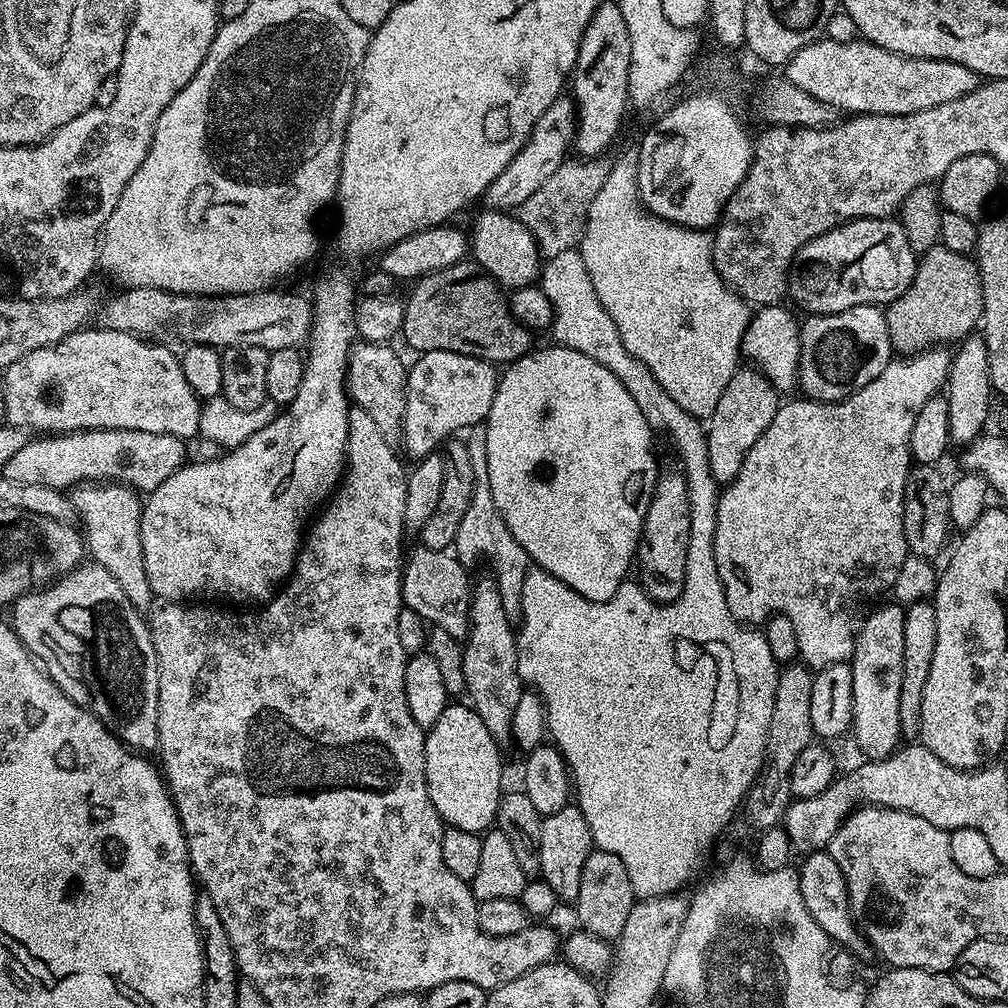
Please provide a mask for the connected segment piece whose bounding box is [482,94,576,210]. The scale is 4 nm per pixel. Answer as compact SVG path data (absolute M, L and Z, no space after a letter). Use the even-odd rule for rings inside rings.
M561 94L546 114L538 118L530 138L520 147L518 154L514 154L510 166L506 166L506 170L502 170L502 174L498 174L498 178L494 178L485 189L482 195L483 202L488 203L485 205L492 210L519 209L520 204L526 202L526 198L530 198L530 194L534 194L534 190L538 190L538 186L542 186L542 182L546 182L546 178L569 159L575 138L576 105L567 95Z

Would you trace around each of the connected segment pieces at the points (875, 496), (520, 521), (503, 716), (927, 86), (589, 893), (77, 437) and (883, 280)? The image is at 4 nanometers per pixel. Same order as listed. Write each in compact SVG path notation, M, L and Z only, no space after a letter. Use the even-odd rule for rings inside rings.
M937 346L924 352L905 355L898 360L889 362L882 374L878 374L878 378L866 382L866 386L862 386L845 400L829 402L799 398L800 400L792 400L789 404L788 401L781 403L774 414L774 422L770 422L762 438L758 438L758 442L750 446L750 450L744 455L742 468L732 481L723 485L716 497L714 562L718 566L718 578L724 587L730 614L741 624L749 626L763 625L771 616L790 618L790 622L794 622L794 630L800 643L799 659L813 670L851 661L852 653L856 650L856 635L860 633L864 617L881 599L879 596L895 585L898 570L902 570L902 562L910 555L903 530L904 487L914 464L910 450L910 430L914 430L914 418L918 418L918 410L922 410L922 406L926 406L926 402L945 387L952 365L952 352L947 347Z
M559 346L551 347L537 347L535 350L527 352L522 358L512 361L503 369L496 385L494 406L490 406L490 414L486 421L486 427L483 429L483 431L485 430L484 460L488 463L486 475L490 482L490 490L494 494L494 506L498 506L506 526L510 526L510 534L514 534L514 538L518 538L522 550L526 550L529 561L535 567L554 574L554 578L566 582L566 586L570 586L570 590L582 594L582 598L586 598L590 602L606 602L610 598L614 598L618 586L623 584L629 575L636 559L636 549L640 547L642 526L658 475L656 456L652 453L654 433L646 422L642 410L638 410L638 402L634 402L630 390L626 390L626 386L622 386L620 379L614 374L610 374L610 370L606 370L606 366L598 366L598 362L594 362L594 358L586 358L586 354L578 354L578 350Z
M485 578L472 584L468 634L463 637L462 647L464 650L462 658L464 691L470 701L470 707L478 714L478 718L482 718L486 730L490 730L497 744L511 745L514 712L518 707L519 699L526 691L526 685L524 679L518 674L516 632L506 610L502 610L500 595L491 579Z
M863 38L828 39L815 40L795 52L788 59L786 78L798 90L804 90L810 98L824 102L840 114L905 116L942 106L942 102L954 102L954 98L970 94L982 83L981 77L965 64L899 56Z
M599 850L591 852L586 858L586 866L582 866L582 886L578 886L578 898L574 902L579 927L592 936L615 942L620 939L622 926L626 926L626 918L637 899L630 874L626 874L626 866L622 866L622 858Z
M89 428L86 432L44 434L29 439L28 444L6 462L2 475L14 478L14 482L61 490L89 482L115 482L147 494L162 486L170 474L184 467L184 448L185 441L178 436L150 434L146 430Z
M867 216L861 220L847 220L844 224L838 225L837 228L830 229L826 234L822 234L810 242L806 242L796 251L796 256L792 259L792 265L788 268L788 290L786 296L789 301L792 299L798 307L805 308L805 313L818 316L833 316L835 312L850 310L854 306L862 306L863 304L887 306L891 304L892 301L897 300L898 297L907 290L910 286L910 282L914 282L917 263L918 253L906 242L906 232L902 230L899 219L885 218L882 216Z

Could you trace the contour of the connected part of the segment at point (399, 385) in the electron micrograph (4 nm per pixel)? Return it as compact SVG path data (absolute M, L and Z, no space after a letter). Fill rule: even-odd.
M360 342L348 356L348 395L355 407L366 410L371 420L378 425L382 438L390 447L399 449L404 439L404 415L406 414L406 364L400 361L391 343L369 344Z

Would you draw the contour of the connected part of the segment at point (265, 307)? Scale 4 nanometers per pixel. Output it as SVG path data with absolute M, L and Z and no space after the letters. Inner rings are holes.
M124 288L121 291L121 296L116 296L110 299L106 304L101 303L98 308L98 324L101 328L109 328L111 332L130 332L133 336L141 338L155 337L156 328L176 328L178 335L184 339L184 342L191 342L194 344L210 344L217 350L225 348L237 348L238 346L258 346L268 353L274 350L282 350L283 348L296 348L303 345L308 339L310 325L312 322L312 306L307 295L295 296L292 292L276 292L280 290L265 290L263 292L245 292L238 296L217 296L215 298L210 296L181 296L178 292L167 292L161 288Z

